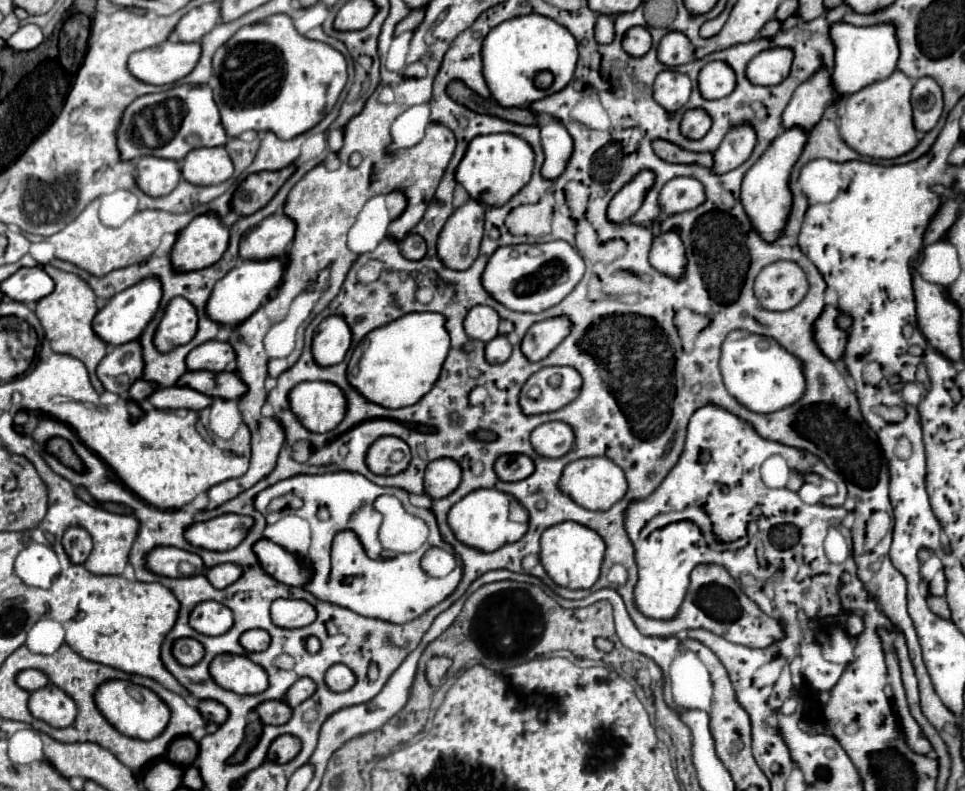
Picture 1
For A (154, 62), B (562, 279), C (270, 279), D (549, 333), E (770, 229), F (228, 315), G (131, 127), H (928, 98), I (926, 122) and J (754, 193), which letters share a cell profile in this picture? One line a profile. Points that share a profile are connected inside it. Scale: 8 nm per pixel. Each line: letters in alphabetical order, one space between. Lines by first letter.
A
B
C F
D
E J
G
H I

